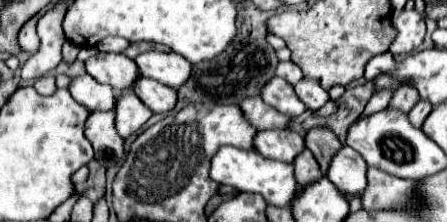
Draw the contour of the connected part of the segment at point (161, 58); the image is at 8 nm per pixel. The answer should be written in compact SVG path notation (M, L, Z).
M145 52L137 56L139 72L147 78L153 78L165 86L179 90L191 74L191 62L181 58L181 54L163 54L163 52Z

